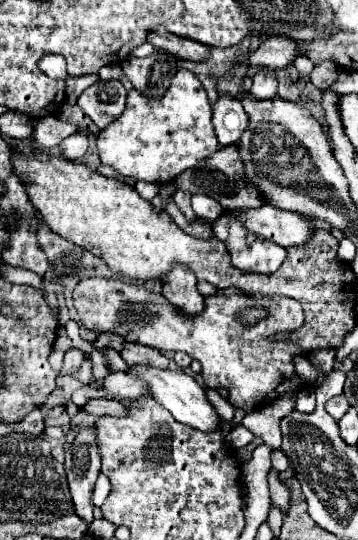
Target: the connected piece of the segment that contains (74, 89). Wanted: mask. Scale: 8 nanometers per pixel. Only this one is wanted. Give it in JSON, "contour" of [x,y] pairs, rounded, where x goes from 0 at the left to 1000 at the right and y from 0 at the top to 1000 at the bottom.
{"contour":[[[235,139],[235,143],[207,143],[207,146],[184,146],[184,191],[190,194],[207,194],[218,176],[251,161],[257,154],[279,150],[274,139]]]}

